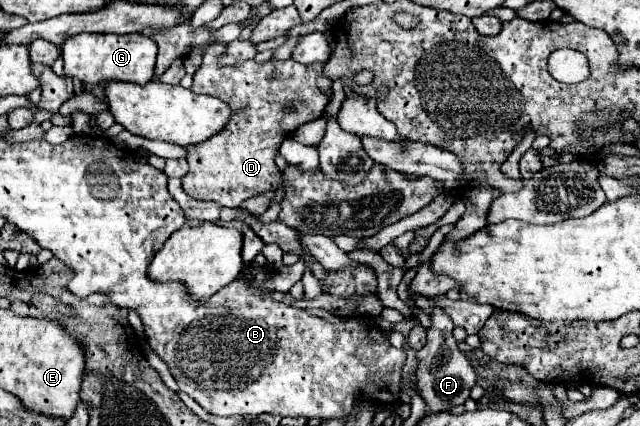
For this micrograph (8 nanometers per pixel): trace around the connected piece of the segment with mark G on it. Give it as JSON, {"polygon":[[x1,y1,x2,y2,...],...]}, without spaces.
{"polygon":[[76,34,68,38,62,46,64,58,64,74,70,78,78,78,88,90,96,84,106,82,132,82,132,84,148,84,154,78,156,64,156,42,142,34]]}

